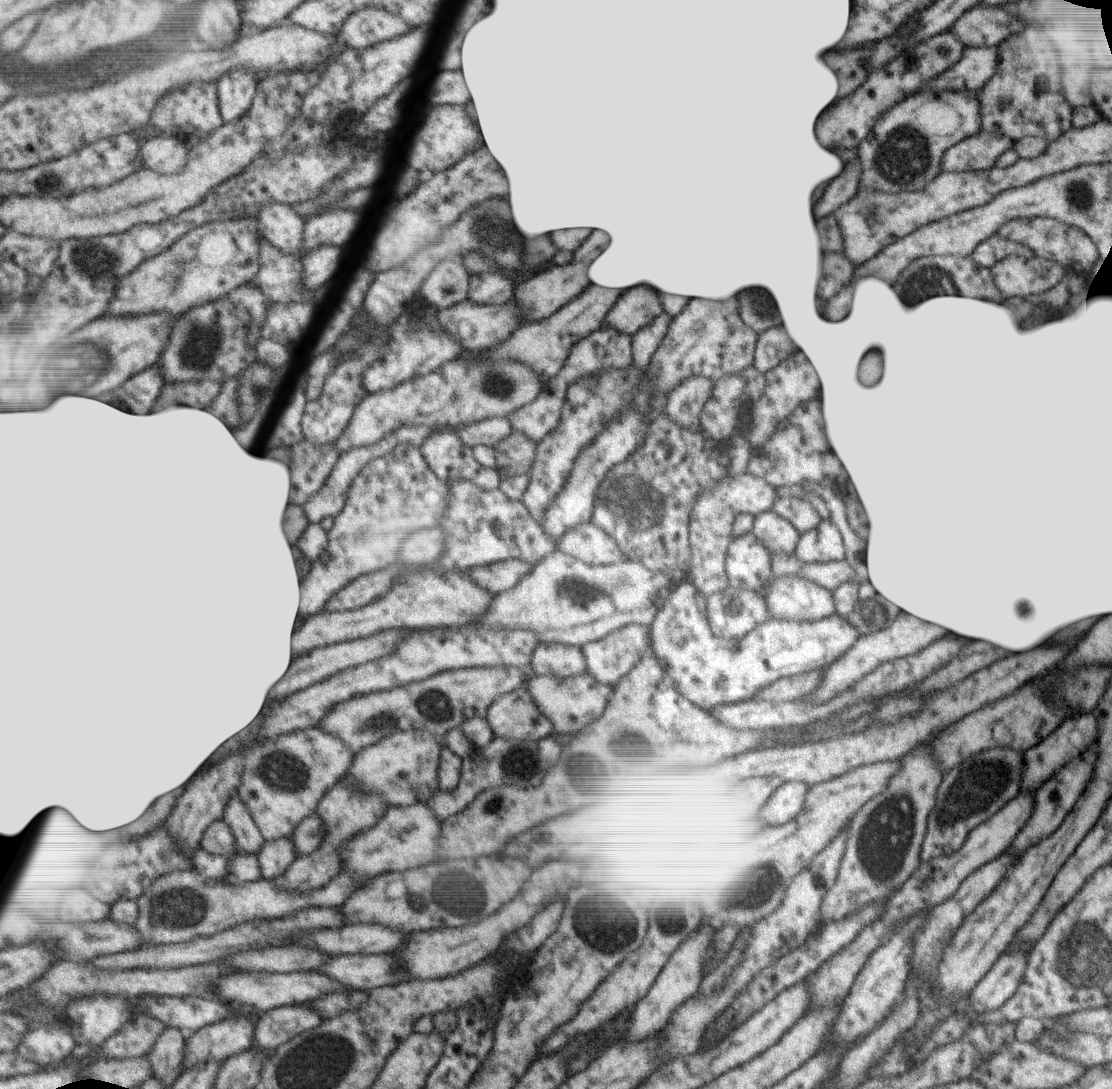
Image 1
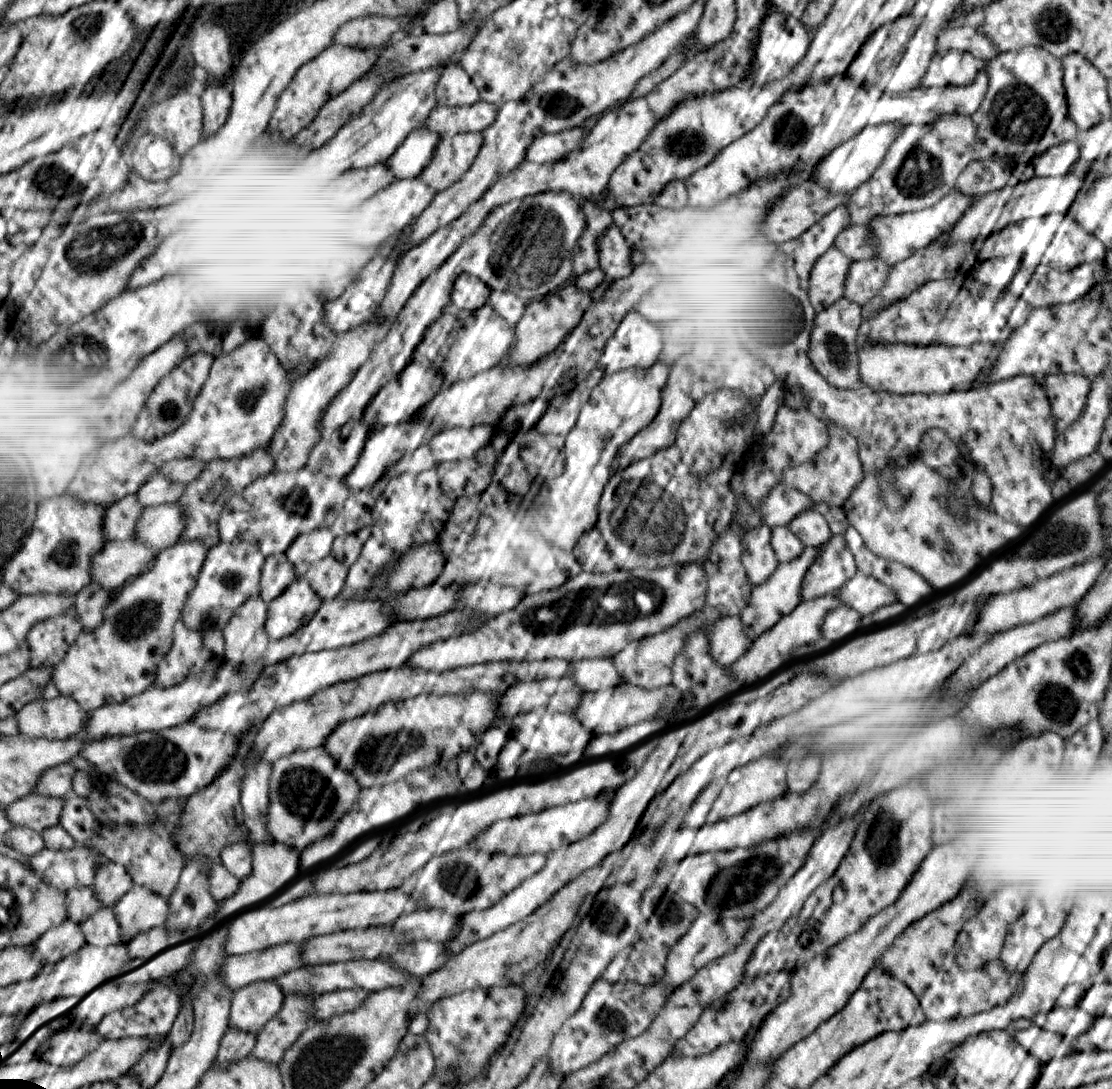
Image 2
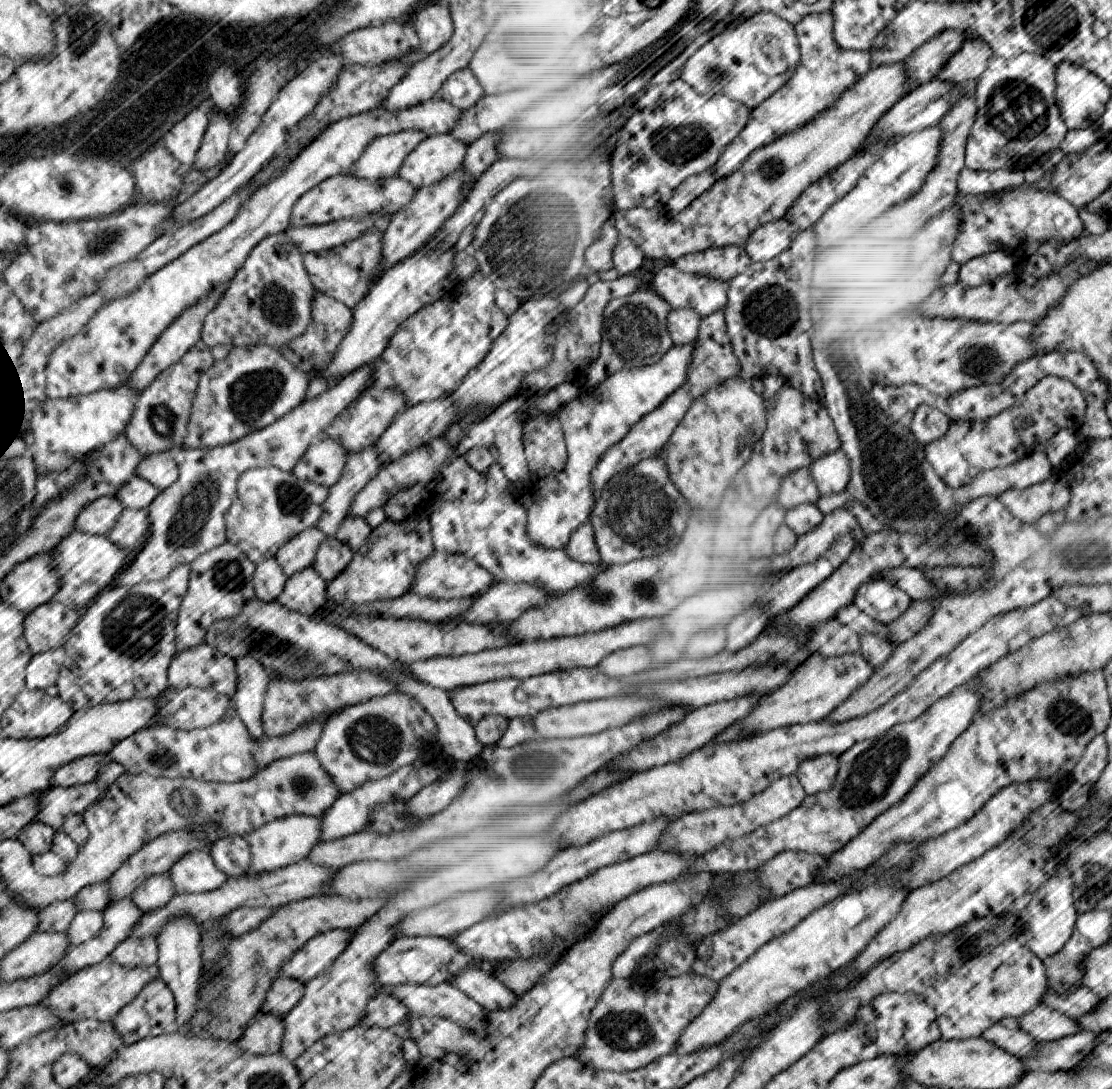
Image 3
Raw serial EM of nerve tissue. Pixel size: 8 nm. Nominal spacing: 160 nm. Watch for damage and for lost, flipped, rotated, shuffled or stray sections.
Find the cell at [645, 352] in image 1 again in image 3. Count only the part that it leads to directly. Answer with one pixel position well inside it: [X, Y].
[682, 325]

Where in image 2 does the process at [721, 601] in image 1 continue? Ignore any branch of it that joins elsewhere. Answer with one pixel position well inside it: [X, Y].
[726, 642]

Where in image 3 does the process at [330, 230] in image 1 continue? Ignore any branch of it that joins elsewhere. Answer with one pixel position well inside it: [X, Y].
[383, 158]

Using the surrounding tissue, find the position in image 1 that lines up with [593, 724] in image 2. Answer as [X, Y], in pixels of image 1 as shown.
[578, 706]

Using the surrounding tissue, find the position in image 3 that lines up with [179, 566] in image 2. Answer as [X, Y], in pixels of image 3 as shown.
[177, 561]

